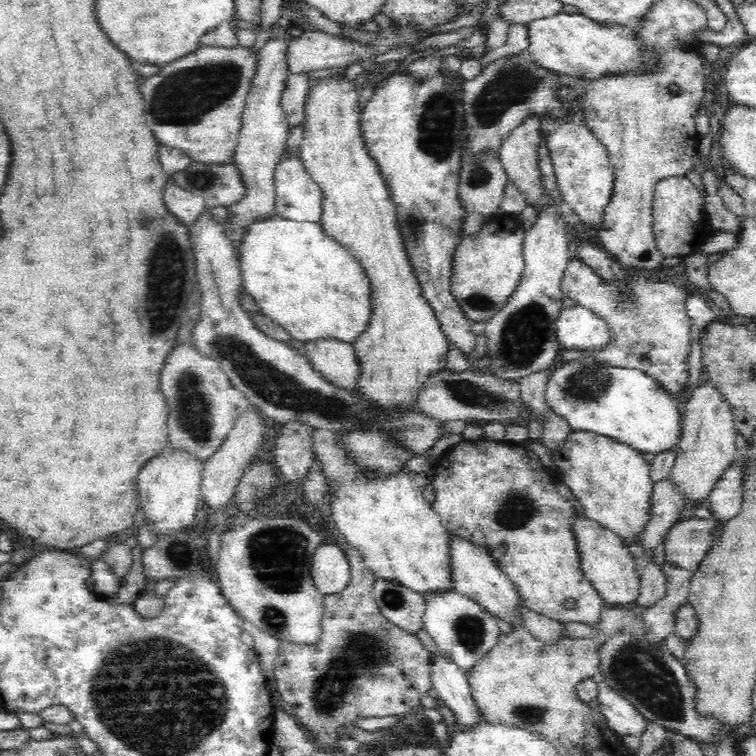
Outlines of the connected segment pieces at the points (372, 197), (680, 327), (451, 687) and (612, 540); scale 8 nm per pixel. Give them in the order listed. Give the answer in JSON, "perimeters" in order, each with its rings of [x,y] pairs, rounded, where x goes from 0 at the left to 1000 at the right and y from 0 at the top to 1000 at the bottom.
{"perimeters":[[[[444,101],[426,104],[422,112],[414,114],[403,142],[401,165],[401,188],[394,205],[403,217],[405,226],[413,239],[426,253],[426,278],[422,295],[427,306],[458,329],[481,353],[491,373],[495,418],[485,439],[466,456],[471,470],[471,511],[467,524],[476,536],[470,554],[462,563],[452,563],[440,571],[440,587],[450,594],[455,615],[466,615],[471,620],[471,631],[480,635],[507,635],[532,626],[532,619],[550,601],[549,591],[538,590],[537,581],[529,577],[521,560],[511,562],[513,553],[529,553],[534,546],[558,546],[554,524],[565,513],[571,499],[590,488],[590,468],[595,464],[595,454],[577,422],[574,409],[558,392],[556,377],[540,349],[540,340],[530,323],[529,306],[524,303],[524,287],[520,286],[519,266],[513,265],[513,247],[509,246],[497,216],[487,206],[481,196],[481,184],[476,177],[475,123],[468,119],[470,108],[447,107]]],[[[755,340],[745,372],[742,373],[746,389],[766,399],[767,403],[778,406],[788,413],[788,417],[799,418],[799,422],[808,427],[808,435],[813,437],[813,451],[808,452],[807,460],[796,467],[783,467],[783,472],[796,479],[808,480],[810,484],[841,487],[861,495],[872,503],[884,516],[901,516],[914,505],[910,500],[910,480],[907,474],[913,468],[913,421],[909,415],[907,398],[909,389],[901,380],[886,372],[862,370],[860,365],[837,365],[835,368],[835,389],[840,394],[840,409],[828,398],[820,398],[820,393],[807,385],[807,380],[800,380],[794,372],[794,366],[786,361],[786,356],[776,351],[767,341]]],[[[582,864],[577,865],[577,876],[570,882],[570,901],[578,923],[601,944],[601,962],[607,968],[627,968],[638,963],[642,952],[620,911],[619,896],[598,876],[589,876]]],[[[770,683],[762,693],[762,713],[766,713],[771,758],[799,796],[811,802],[841,798],[847,788],[848,762],[844,761],[841,741],[827,716],[775,683]]]]}

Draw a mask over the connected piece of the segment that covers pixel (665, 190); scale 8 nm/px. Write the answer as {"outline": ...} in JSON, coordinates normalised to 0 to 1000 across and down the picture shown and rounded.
{"outline":[[[905,231],[886,233],[873,238],[862,262],[864,303],[872,329],[878,339],[889,340],[915,333],[933,320],[934,308],[939,304],[931,288],[931,262],[926,261],[923,249],[909,242]]]}

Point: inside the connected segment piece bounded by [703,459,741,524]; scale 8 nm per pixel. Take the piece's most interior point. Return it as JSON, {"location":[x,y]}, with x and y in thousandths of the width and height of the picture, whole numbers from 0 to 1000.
{"location":[956,665]}

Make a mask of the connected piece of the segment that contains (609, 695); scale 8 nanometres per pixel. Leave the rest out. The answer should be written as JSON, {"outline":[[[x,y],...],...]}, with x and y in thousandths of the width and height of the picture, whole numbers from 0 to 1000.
{"outline":[[[792,903],[792,937],[810,966],[824,974],[849,974],[857,954],[841,935],[804,906]]]}

